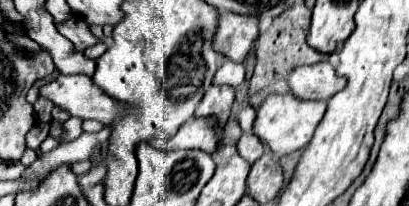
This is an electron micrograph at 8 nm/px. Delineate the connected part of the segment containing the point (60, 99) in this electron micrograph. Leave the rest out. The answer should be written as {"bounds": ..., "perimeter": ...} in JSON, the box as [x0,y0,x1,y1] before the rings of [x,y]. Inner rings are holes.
{"bounds":[41,74,125,124],"perimeter":[[[61,74],[57,80],[41,88],[41,96],[67,110],[71,116],[79,116],[83,120],[91,118],[103,124],[113,122],[113,118],[121,118],[121,110],[125,110],[121,102],[113,102],[113,98],[101,94],[85,74]]]}

